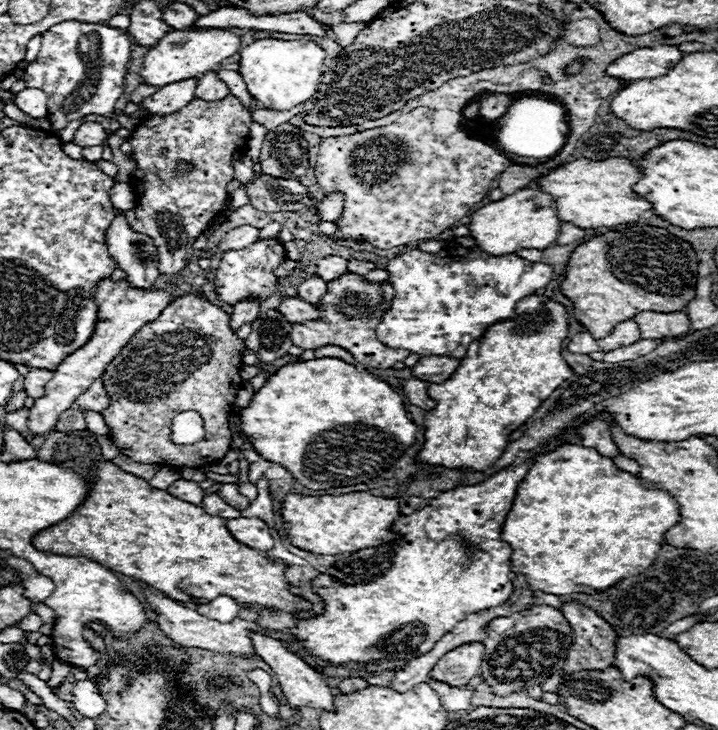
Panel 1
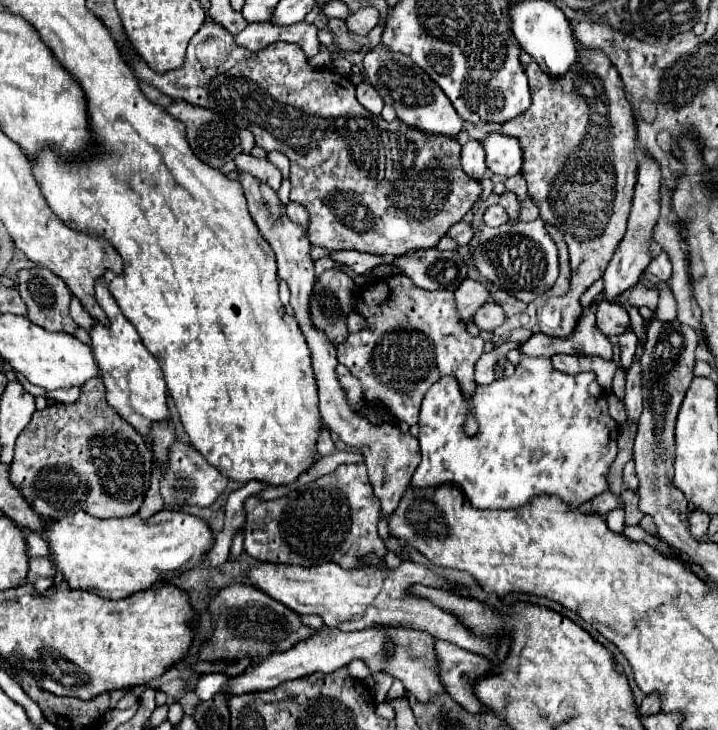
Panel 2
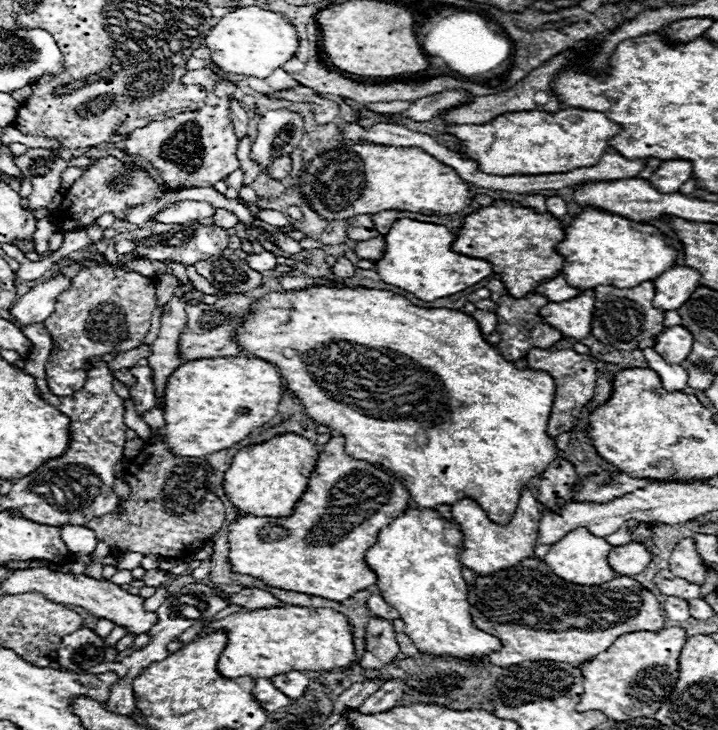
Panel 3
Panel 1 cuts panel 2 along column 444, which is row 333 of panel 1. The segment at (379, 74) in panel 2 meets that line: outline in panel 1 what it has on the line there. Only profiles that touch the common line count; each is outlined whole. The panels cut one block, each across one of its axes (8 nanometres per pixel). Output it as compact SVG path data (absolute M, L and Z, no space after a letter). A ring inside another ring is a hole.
M112 280L100 282L100 288L96 290L96 304L100 306L100 324L96 322L96 334L90 338L88 344L84 344L80 350L76 350L76 354L70 354L58 366L58 370L54 370L52 380L46 384L44 396L34 400L34 406L30 408L30 418L28 418L28 426L34 436L44 434L50 428L54 428L58 422L58 416L64 410L72 408L76 398L80 394L84 394L96 378L100 378L104 374L106 366L118 356L118 352L140 330L140 326L144 326L146 322L152 322L154 318L160 316L160 312L168 306L170 292L172 292L172 288L148 290L148 292L136 290L136 288L128 286L128 282L124 282L124 280L122 282L112 282Z

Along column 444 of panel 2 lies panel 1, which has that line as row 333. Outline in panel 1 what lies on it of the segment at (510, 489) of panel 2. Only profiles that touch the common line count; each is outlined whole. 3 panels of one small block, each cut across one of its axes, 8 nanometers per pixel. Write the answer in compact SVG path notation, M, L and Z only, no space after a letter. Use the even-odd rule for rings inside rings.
M460 246L436 254L410 250L390 260L384 270L388 272L386 280L394 288L394 298L392 306L376 328L376 338L380 338L380 342L386 342L392 348L412 350L418 356L450 356L458 360L466 356L468 346L478 340L488 326L508 320L514 314L516 304L522 298L534 294L538 288L546 288L554 274L554 268L550 264L524 262L522 258L516 258L516 254L492 256L476 248Z

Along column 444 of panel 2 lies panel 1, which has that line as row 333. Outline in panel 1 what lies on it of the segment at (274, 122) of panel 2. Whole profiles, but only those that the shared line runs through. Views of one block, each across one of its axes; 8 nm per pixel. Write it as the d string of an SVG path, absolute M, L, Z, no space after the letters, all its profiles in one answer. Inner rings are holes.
M188 294L174 300L154 322L142 326L128 346L120 350L120 354L112 360L112 366L104 372L104 384L108 386L108 394L112 394L112 402L108 410L104 410L104 420L110 428L110 440L120 450L140 452L140 460L148 464L160 466L176 466L176 468L204 468L208 464L218 462L230 450L232 434L228 428L228 416L232 412L232 404L238 388L242 388L244 380L240 378L240 364L246 346L238 336L230 330L230 316L208 300ZM194 410L204 418L206 436L204 440L180 446L170 442L170 422L176 414Z

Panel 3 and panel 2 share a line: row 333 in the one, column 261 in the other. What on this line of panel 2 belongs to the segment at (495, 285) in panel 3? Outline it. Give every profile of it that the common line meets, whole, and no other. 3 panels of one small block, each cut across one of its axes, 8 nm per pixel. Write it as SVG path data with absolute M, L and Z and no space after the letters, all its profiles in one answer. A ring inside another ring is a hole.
M342 464L332 474L316 478L312 484L302 486L278 500L262 500L260 496L250 496L244 502L246 522L244 522L244 550L256 560L268 560L276 564L298 564L312 566L324 562L336 562L342 568L358 568L360 560L374 554L370 564L386 554L386 546L378 534L380 522L380 500L376 500L372 484L366 474L364 464Z

